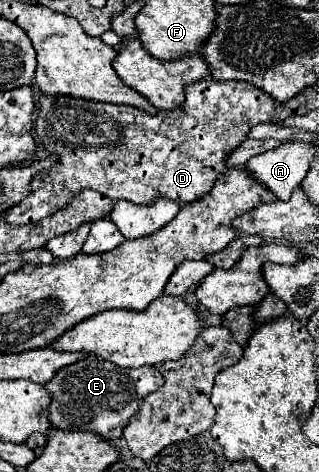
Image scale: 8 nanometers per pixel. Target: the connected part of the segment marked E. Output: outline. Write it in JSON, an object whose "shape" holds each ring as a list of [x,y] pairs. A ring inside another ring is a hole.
{"shape":[[[88,357],[84,361],[64,367],[52,381],[44,387],[52,393],[50,421],[56,429],[70,431],[92,431],[108,441],[122,437],[122,429],[128,421],[140,411],[140,401],[160,389],[164,377],[156,367],[138,367],[138,369],[120,369],[118,365]]]}

